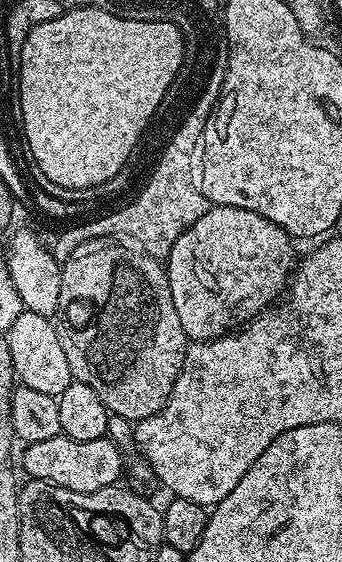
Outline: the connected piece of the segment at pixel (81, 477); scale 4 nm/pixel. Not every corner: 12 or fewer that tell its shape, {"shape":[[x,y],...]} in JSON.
{"shape":[[110,437],[32,441],[28,478],[92,493],[124,476]]}

